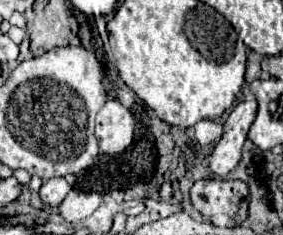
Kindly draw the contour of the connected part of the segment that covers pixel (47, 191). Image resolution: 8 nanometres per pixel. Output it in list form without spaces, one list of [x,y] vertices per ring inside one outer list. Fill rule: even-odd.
[[[55,177],[55,179],[49,179],[49,181],[43,183],[43,187],[39,189],[39,195],[41,195],[41,201],[47,207],[55,209],[55,207],[59,207],[63,203],[63,199],[67,197],[69,191],[71,191],[69,183],[63,177]]]

